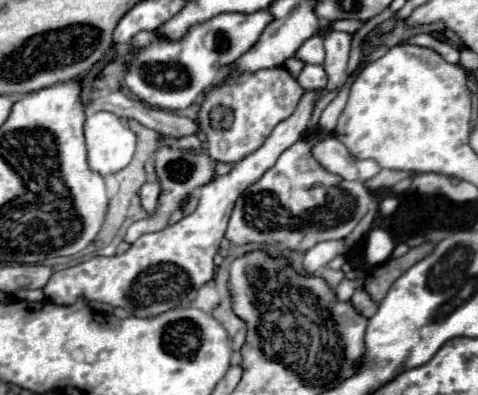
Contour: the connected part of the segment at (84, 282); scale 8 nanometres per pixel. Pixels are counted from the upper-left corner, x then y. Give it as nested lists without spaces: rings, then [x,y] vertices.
[[[305,92],[297,110],[275,126],[265,144],[245,156],[239,162],[231,164],[231,172],[225,176],[215,176],[201,188],[199,206],[193,214],[179,220],[173,226],[167,226],[153,234],[143,234],[125,254],[119,256],[93,256],[81,264],[59,270],[51,276],[47,286],[43,288],[49,302],[55,304],[75,304],[79,298],[87,302],[103,302],[113,308],[123,308],[129,316],[151,318],[159,316],[173,308],[183,308],[195,302],[195,296],[203,284],[213,280],[215,274],[215,254],[219,252],[221,238],[225,236],[227,222],[231,218],[231,210],[235,208],[235,200],[243,190],[247,190],[253,182],[257,182],[283,154],[289,146],[301,140],[307,130],[307,122],[313,112],[315,92]]]

